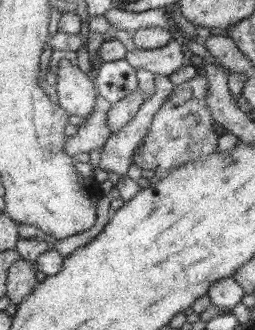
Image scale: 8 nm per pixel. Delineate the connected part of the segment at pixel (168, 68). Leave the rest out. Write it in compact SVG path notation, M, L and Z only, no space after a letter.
M172 38L169 44L160 49L143 50L135 48L124 59L133 65L135 70L136 68L143 68L154 75L161 73L169 77L186 64L181 45L179 40Z

